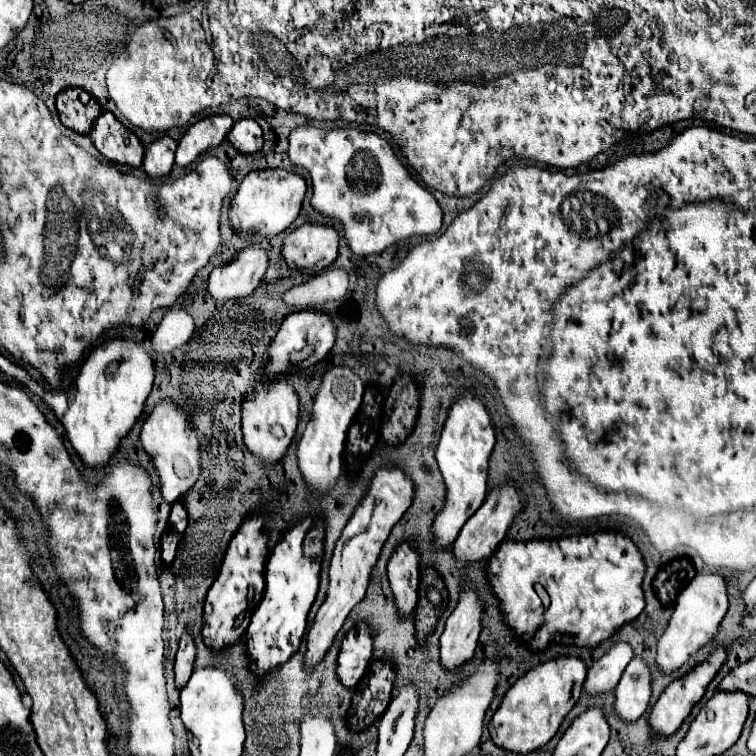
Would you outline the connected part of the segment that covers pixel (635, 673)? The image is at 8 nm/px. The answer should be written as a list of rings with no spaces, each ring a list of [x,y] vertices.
[[[637,656],[627,664],[615,688],[615,716],[621,722],[639,720],[649,706],[649,698],[651,698],[649,668],[645,660]]]

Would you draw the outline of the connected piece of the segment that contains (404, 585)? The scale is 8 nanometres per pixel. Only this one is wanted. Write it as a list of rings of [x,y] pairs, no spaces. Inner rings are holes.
[[[401,544],[387,566],[395,608],[399,616],[409,616],[417,606],[419,554],[411,544]]]

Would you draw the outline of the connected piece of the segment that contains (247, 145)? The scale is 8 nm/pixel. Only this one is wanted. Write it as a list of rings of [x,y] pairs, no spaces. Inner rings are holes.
[[[243,118],[243,120],[235,122],[227,140],[241,154],[255,154],[263,148],[263,130],[255,120]]]

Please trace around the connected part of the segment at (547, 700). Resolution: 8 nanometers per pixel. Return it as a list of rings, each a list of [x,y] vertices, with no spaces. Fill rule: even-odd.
[[[555,658],[545,664],[535,666],[527,674],[523,674],[505,694],[501,706],[493,714],[489,722],[491,740],[509,752],[531,754],[531,750],[543,748],[559,730],[563,718],[575,706],[581,696],[581,688],[585,682],[585,664],[579,658]]]

